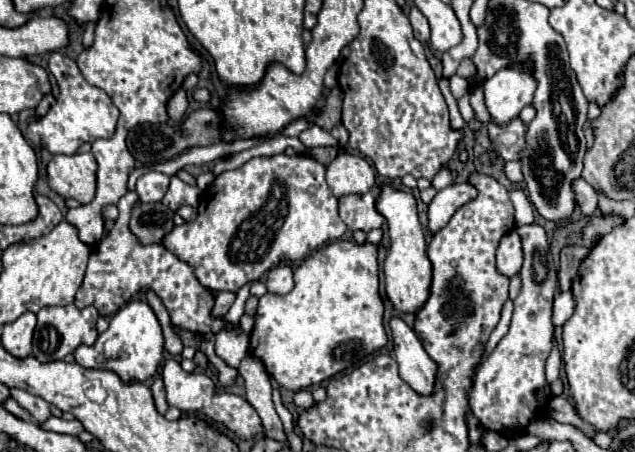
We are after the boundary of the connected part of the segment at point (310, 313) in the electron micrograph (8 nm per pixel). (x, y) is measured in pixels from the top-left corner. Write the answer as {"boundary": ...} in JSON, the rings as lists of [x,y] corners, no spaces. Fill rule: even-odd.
{"boundary":[[[339,240],[313,252],[295,270],[295,288],[289,294],[279,296],[267,292],[259,298],[255,326],[249,342],[251,356],[263,362],[267,374],[275,378],[281,388],[293,392],[299,392],[313,384],[321,384],[323,380],[357,366],[365,356],[387,344],[377,274],[377,246],[373,244],[355,244]]]}

